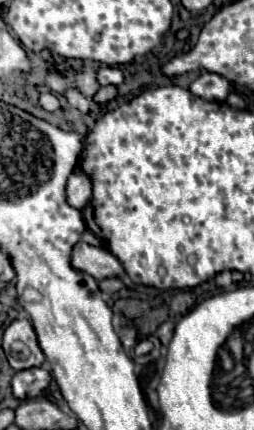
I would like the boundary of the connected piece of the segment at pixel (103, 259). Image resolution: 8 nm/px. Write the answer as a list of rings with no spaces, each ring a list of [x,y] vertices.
[[[79,241],[71,251],[71,267],[89,273],[97,281],[105,277],[121,277],[123,265],[115,259],[115,255],[105,247],[93,247],[85,241]]]

